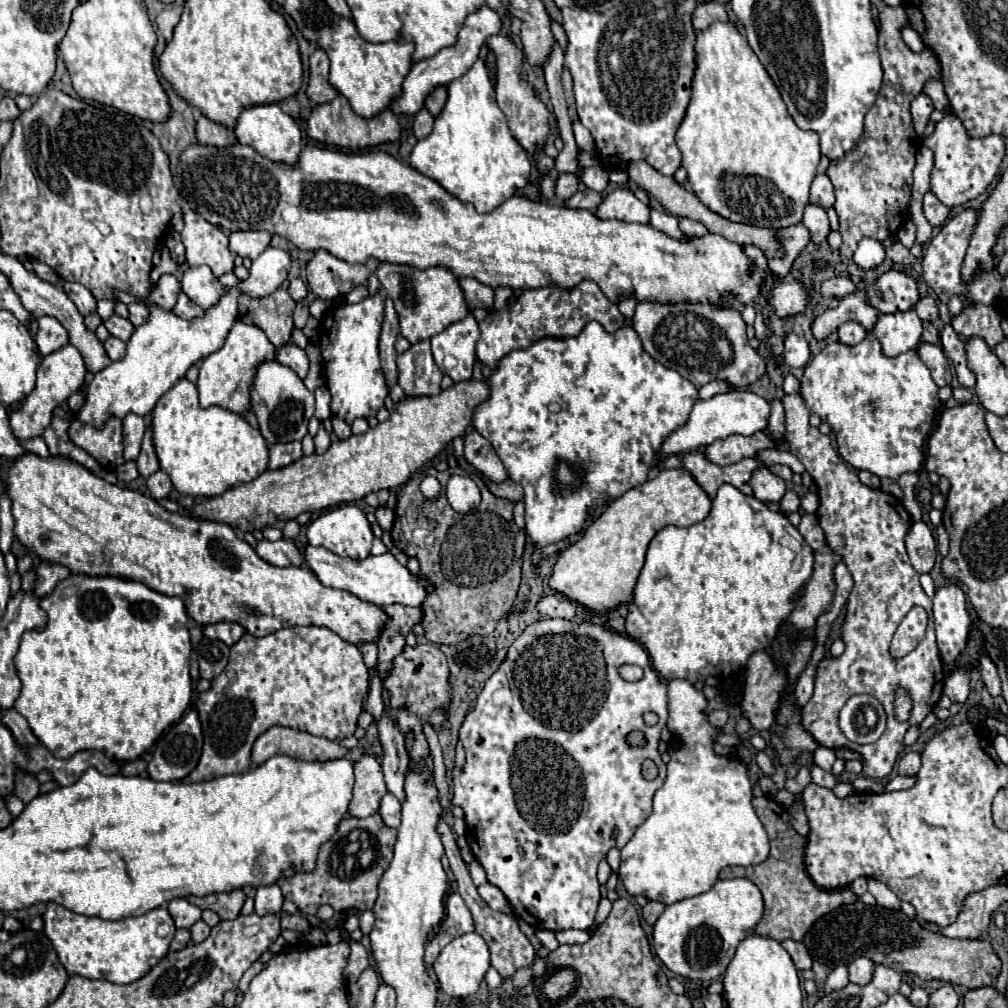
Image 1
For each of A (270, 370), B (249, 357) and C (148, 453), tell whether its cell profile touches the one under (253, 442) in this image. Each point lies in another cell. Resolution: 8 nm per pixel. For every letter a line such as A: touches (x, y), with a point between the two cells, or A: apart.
A: touches (263, 437)
B: touches (214, 405)
C: touches (153, 444)

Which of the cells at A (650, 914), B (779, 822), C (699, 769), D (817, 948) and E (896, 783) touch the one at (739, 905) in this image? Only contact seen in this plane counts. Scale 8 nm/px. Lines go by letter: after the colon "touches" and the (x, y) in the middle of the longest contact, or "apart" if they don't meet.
A: touches (659, 916)
B: touches (761, 896)
C: touches (693, 896)
D: apart
E: apart

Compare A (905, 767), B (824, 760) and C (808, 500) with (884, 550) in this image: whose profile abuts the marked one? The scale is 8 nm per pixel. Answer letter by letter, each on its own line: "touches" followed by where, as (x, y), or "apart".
A: touches (897, 761)
B: touches (827, 748)
C: touches (819, 503)

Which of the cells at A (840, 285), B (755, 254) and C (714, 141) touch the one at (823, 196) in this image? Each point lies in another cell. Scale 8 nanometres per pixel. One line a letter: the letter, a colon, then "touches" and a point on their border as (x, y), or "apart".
A: apart
B: apart
C: touches (810, 188)

